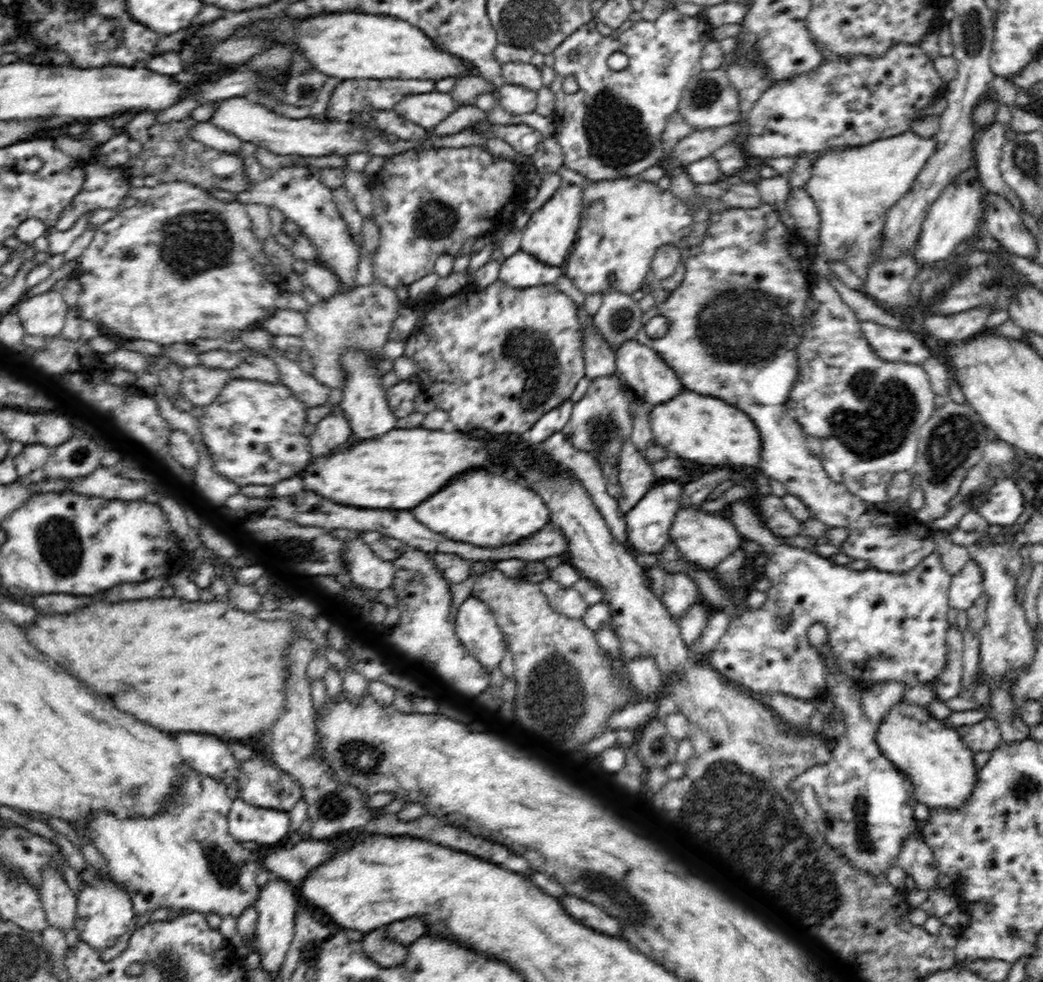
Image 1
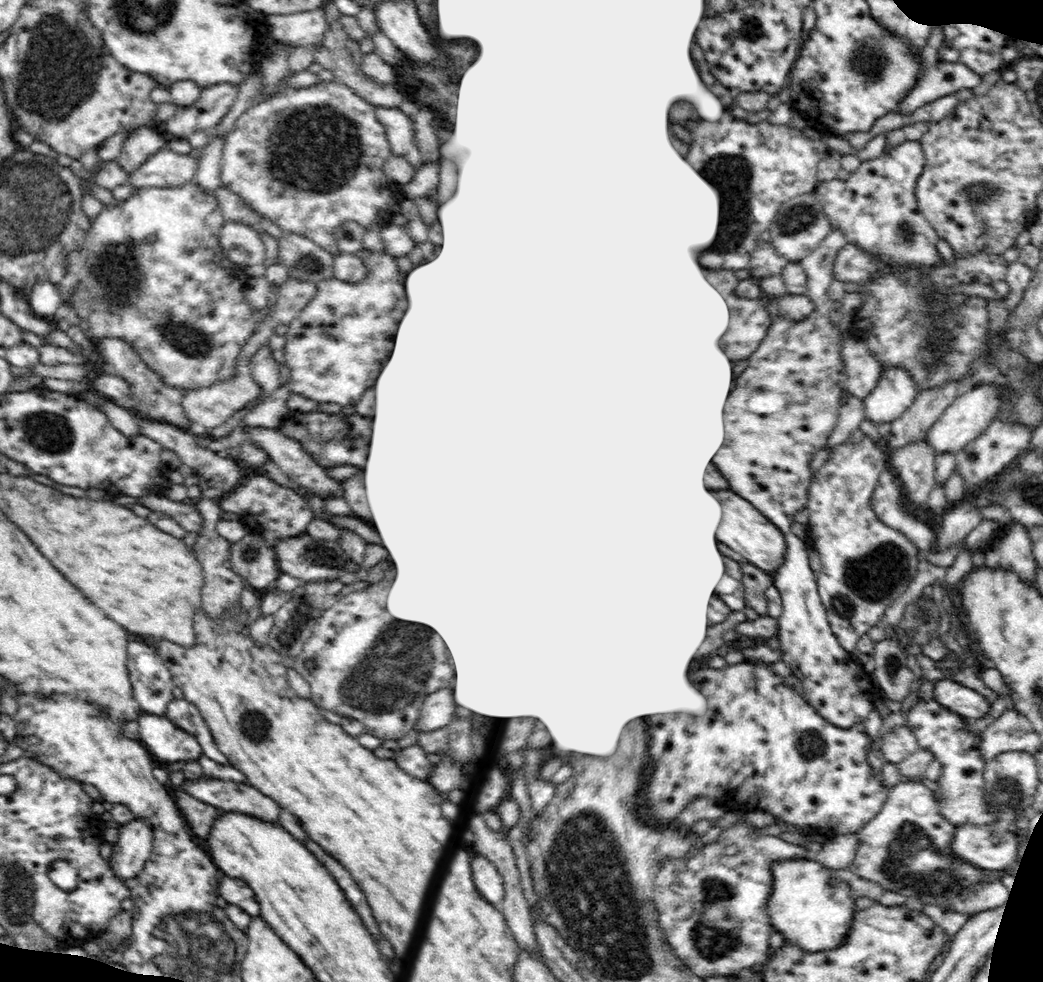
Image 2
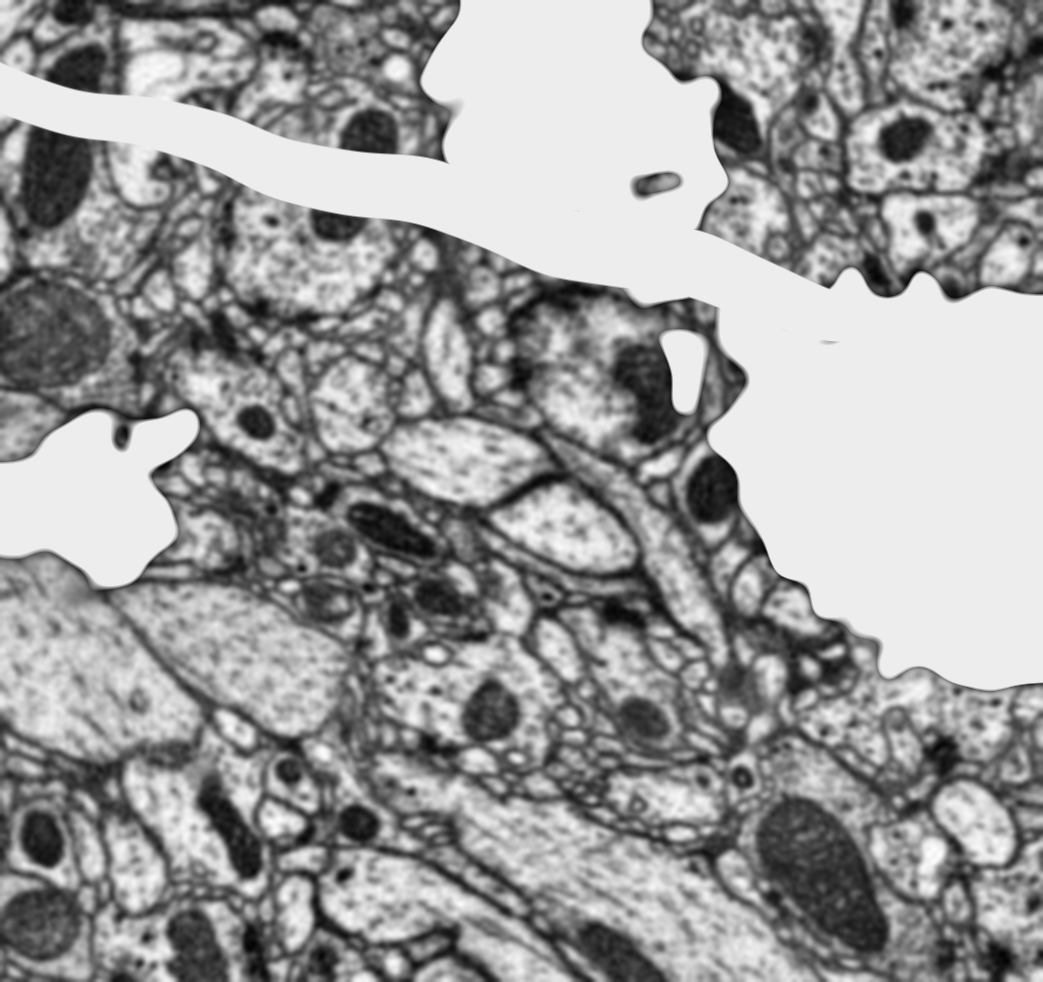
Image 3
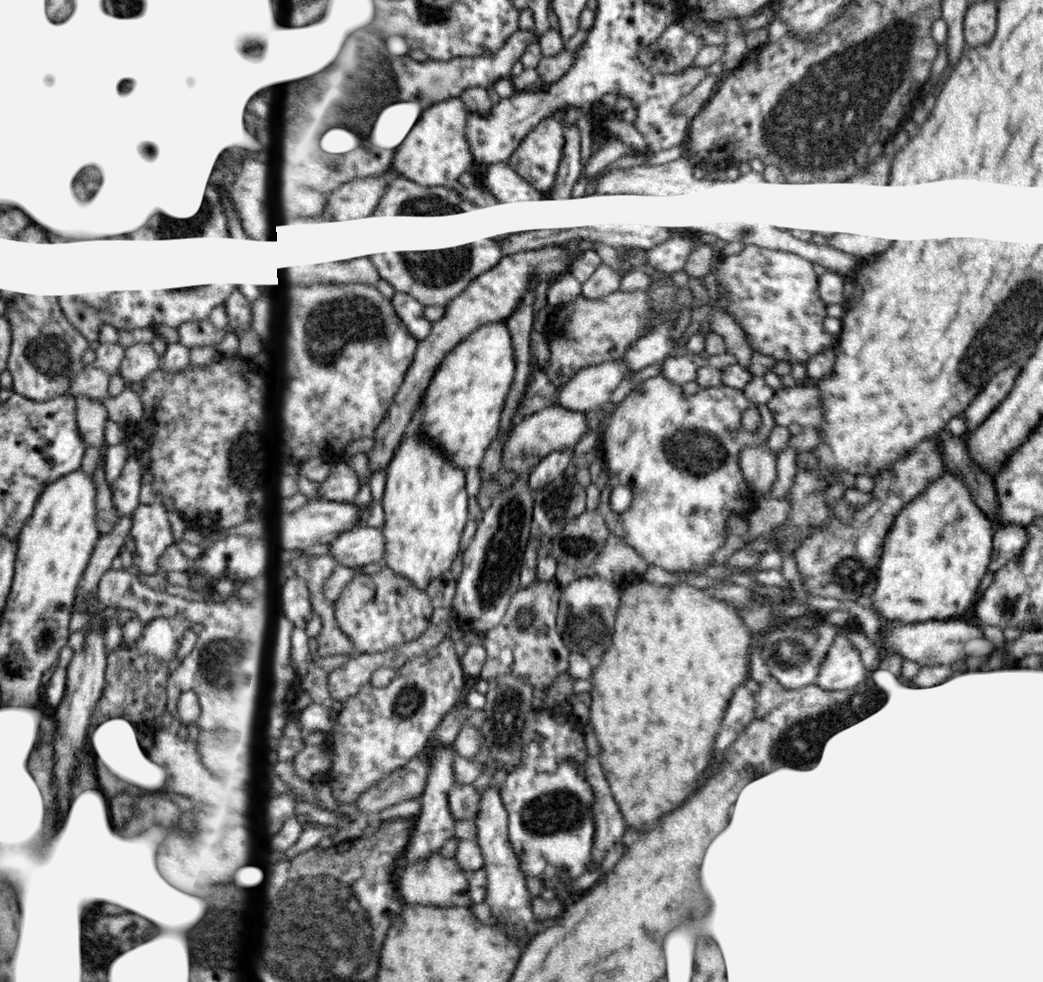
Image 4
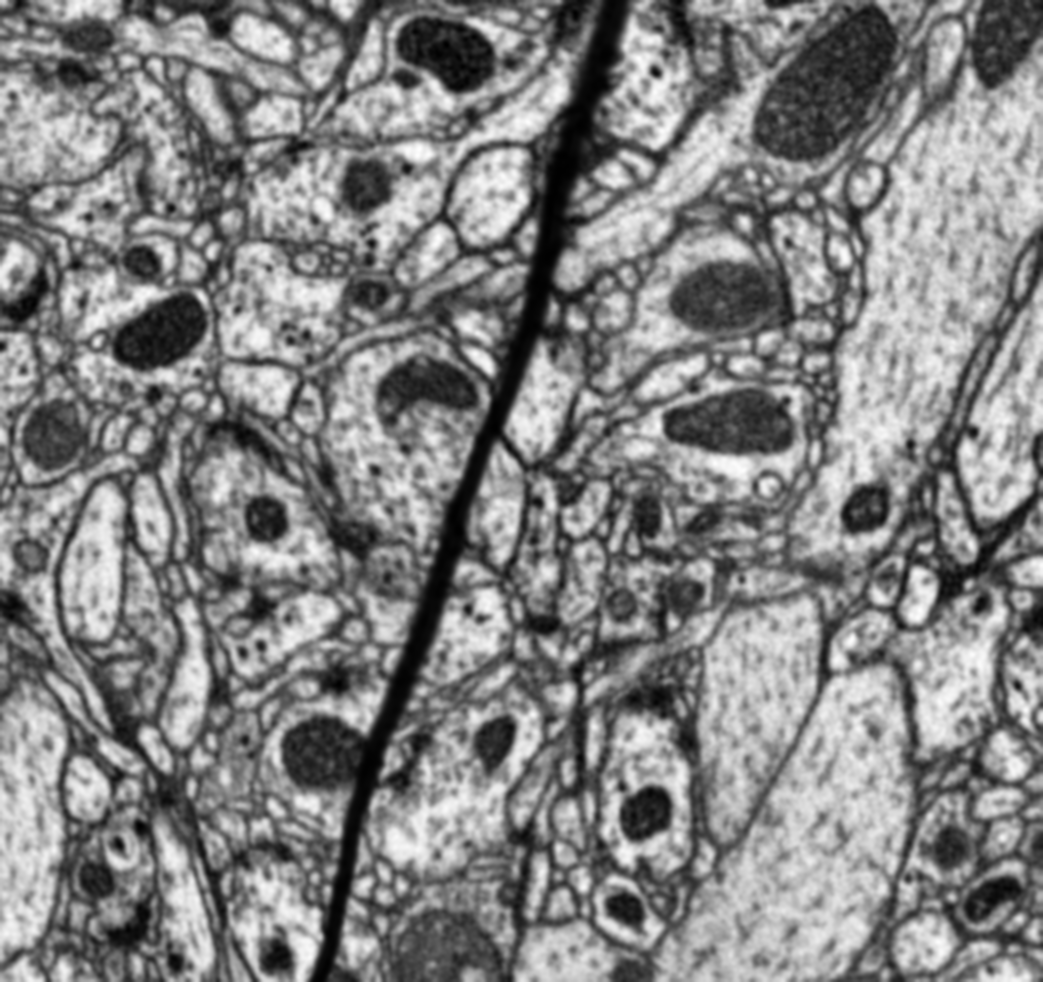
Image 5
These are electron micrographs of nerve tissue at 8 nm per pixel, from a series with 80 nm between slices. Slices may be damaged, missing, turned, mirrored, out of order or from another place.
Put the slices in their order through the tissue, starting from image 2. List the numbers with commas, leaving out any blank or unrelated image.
2, 5, 1, 3, 4

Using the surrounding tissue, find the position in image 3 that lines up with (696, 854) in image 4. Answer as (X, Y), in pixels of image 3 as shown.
(94, 647)

